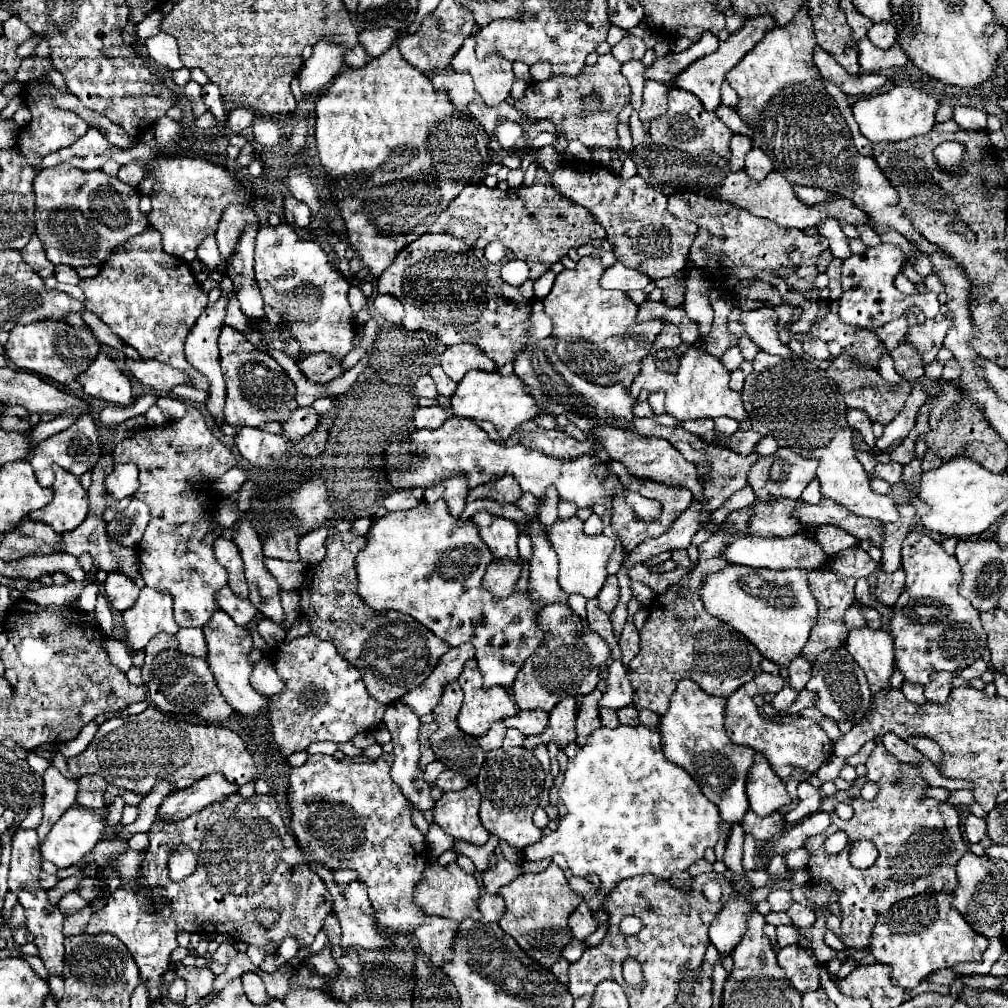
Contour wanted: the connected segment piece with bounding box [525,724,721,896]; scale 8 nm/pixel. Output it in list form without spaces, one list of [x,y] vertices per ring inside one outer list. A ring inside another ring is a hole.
[[[621,724],[615,730],[601,726],[593,732],[577,756],[569,760],[565,780],[557,792],[567,814],[559,820],[559,826],[553,832],[525,848],[525,858],[543,860],[553,854],[563,854],[573,876],[599,876],[601,896],[606,896],[617,882],[641,874],[653,874],[669,880],[675,872],[685,872],[693,862],[701,860],[703,852],[713,848],[721,836],[717,806],[705,798],[697,782],[683,768],[665,760],[659,730],[649,730],[643,724]]]

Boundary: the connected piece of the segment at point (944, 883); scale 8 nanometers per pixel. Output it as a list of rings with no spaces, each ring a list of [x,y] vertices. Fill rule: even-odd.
[[[877,744],[877,748],[873,750],[873,754],[867,760],[867,780],[879,784],[881,792],[873,802],[865,802],[859,796],[859,788],[861,786],[851,786],[847,790],[839,790],[835,796],[827,796],[821,802],[821,810],[831,814],[831,824],[829,828],[819,834],[819,836],[811,836],[805,842],[805,850],[809,852],[809,864],[807,864],[807,872],[811,872],[811,884],[827,884],[833,888],[833,892],[839,898],[839,918],[841,918],[841,940],[853,950],[859,948],[867,948],[871,944],[871,932],[873,926],[877,922],[877,916],[887,912],[887,908],[891,908],[895,902],[899,902],[901,898],[909,898],[915,894],[923,894],[923,892],[953,892],[957,888],[957,874],[955,874],[955,866],[957,862],[963,858],[963,854],[969,850],[961,838],[961,828],[959,828],[959,814],[955,810],[955,806],[951,802],[937,802],[933,798],[927,796],[927,780],[923,780],[919,764],[897,764],[895,756],[887,752],[887,748],[883,744]],[[895,776],[901,776],[903,782],[901,786],[895,786],[893,780]],[[837,802],[845,802],[853,808],[853,818],[843,822],[835,816],[833,808]],[[837,830],[845,830],[849,836],[849,844],[843,852],[839,854],[827,854],[823,848],[823,842],[829,834],[837,832]],[[859,840],[871,840],[875,844],[875,848],[879,850],[879,858],[871,868],[865,870],[857,870],[853,868],[853,864],[849,862],[849,848],[853,848],[855,842]]]

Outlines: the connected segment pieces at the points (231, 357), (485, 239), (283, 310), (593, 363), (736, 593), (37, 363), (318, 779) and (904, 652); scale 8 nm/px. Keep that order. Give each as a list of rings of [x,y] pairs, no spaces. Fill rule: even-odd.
[[[225,326],[219,334],[219,352],[221,352],[221,370],[227,376],[227,402],[225,402],[225,420],[235,426],[263,426],[267,422],[287,422],[291,412],[297,410],[295,402],[295,384],[289,374],[273,360],[269,354],[257,352],[245,336]]]
[[[543,168],[537,170],[535,182],[531,188],[515,188],[515,190],[489,190],[483,182],[477,182],[477,186],[467,186],[463,192],[449,202],[449,206],[441,212],[437,222],[431,226],[429,232],[419,236],[415,242],[411,242],[407,248],[399,250],[393,264],[379,276],[377,290],[385,294],[393,294],[401,300],[405,310],[403,326],[408,331],[427,330],[435,338],[439,338],[441,344],[453,346],[461,342],[475,344],[481,348],[497,366],[507,364],[513,360],[515,350],[523,345],[517,345],[517,337],[524,335],[527,338],[527,330],[530,324],[531,304],[533,304],[533,282],[541,274],[545,274],[553,262],[557,262],[561,256],[567,254],[569,248],[579,248],[591,240],[605,238],[603,226],[591,216],[589,210],[565,200],[561,194],[557,194],[551,186],[551,176]],[[493,240],[503,242],[509,248],[509,254],[505,260],[521,258],[529,266],[529,280],[521,286],[509,286],[501,280],[499,270],[503,262],[491,264],[485,260],[485,246]]]
[[[289,224],[261,228],[255,244],[255,280],[265,304],[279,312],[305,352],[347,356],[355,338],[355,316],[347,300],[349,282],[333,268],[329,254],[317,242],[303,240]]]
[[[583,256],[577,268],[557,274],[553,290],[545,296],[545,314],[553,322],[553,338],[557,338],[555,352],[565,362],[565,366],[585,378],[587,382],[599,386],[613,386],[623,382],[627,388],[633,384],[641,370],[641,360],[653,346],[653,340],[663,328],[663,322],[649,320],[639,322],[639,306],[631,302],[623,292],[613,292],[601,288],[599,280],[605,268],[595,256]]]
[[[731,564],[709,574],[701,584],[699,596],[709,614],[739,630],[767,660],[779,666],[789,666],[789,662],[801,654],[809,630],[817,622],[817,604],[809,592],[807,572],[799,568],[789,572],[757,572]]]
[[[41,320],[29,326],[17,324],[17,328],[9,332],[5,350],[7,350],[7,358],[15,364],[17,370],[41,374],[49,380],[55,380],[67,386],[91,366],[91,362],[99,354],[99,344],[89,330],[81,330],[81,328],[55,322],[55,320]]]
[[[313,754],[303,766],[291,768],[287,776],[287,806],[291,810],[291,830],[303,856],[331,870],[357,872],[359,880],[369,886],[369,900],[375,910],[377,926],[385,934],[411,934],[413,928],[421,924],[421,916],[425,916],[413,902],[413,894],[427,864],[427,846],[425,836],[411,822],[409,800],[389,776],[391,764],[391,754],[383,754],[379,762],[367,756],[335,760],[327,754]]]
[[[909,532],[901,554],[907,580],[897,604],[893,606],[891,620],[895,668],[903,672],[907,682],[925,686],[933,672],[959,672],[981,658],[987,644],[987,632],[979,620],[979,610],[957,592],[961,566],[955,556],[949,556],[939,542],[923,532]]]

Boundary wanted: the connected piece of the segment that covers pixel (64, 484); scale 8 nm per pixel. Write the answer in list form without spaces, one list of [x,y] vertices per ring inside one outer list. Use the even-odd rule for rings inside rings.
[[[53,464],[53,472],[55,472],[55,484],[51,486],[55,492],[53,500],[45,508],[31,512],[29,518],[33,522],[49,524],[59,534],[71,532],[87,518],[89,512],[87,492],[79,484],[79,480],[73,474],[65,472],[61,466]]]

